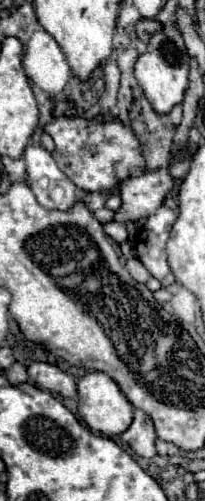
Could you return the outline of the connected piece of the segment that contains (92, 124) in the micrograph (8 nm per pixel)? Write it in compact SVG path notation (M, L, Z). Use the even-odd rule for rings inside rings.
M80 113L60 115L46 123L44 131L54 139L56 149L52 151L52 157L62 173L66 173L72 183L86 193L110 191L118 183L122 183L122 179L130 177L132 167L144 169L142 143L138 141L130 123L124 123L108 113L98 113L94 117L82 117ZM126 159L128 163L124 163Z

